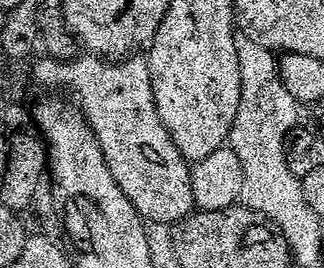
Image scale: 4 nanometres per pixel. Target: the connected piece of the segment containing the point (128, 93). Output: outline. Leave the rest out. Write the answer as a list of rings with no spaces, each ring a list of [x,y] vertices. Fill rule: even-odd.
[[[43,56],[34,63],[36,66],[32,68],[31,74],[35,77],[37,85],[44,86],[47,90],[64,90],[65,93],[75,97],[74,105],[81,111],[91,125],[92,132],[97,136],[103,155],[109,164],[109,170],[113,172],[113,180],[117,180],[121,192],[129,196],[133,208],[137,208],[143,219],[148,223],[156,222],[159,226],[172,225],[171,227],[184,222],[197,210],[194,186],[191,183],[193,170],[177,148],[177,144],[173,144],[159,115],[153,92],[150,61],[143,56],[132,56],[126,60],[104,60],[97,57],[88,60],[82,57],[63,62],[59,58]]]

